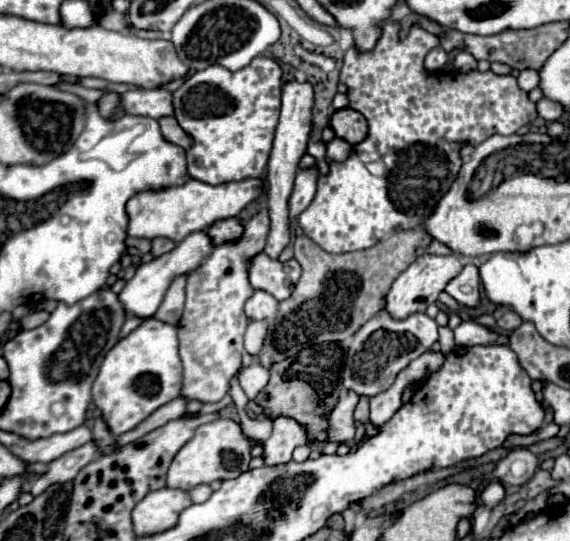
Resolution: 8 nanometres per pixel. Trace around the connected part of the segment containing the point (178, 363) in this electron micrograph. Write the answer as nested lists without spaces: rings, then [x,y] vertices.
[[[148,318],[106,354],[100,374],[92,384],[92,400],[110,432],[120,436],[134,430],[160,406],[178,398],[180,390],[182,360],[178,356],[176,326]]]

